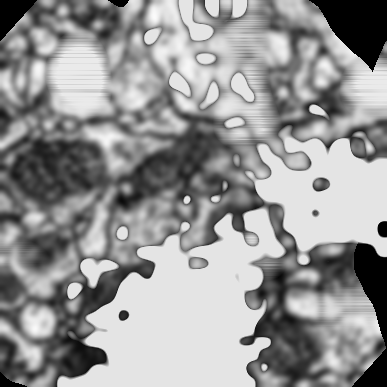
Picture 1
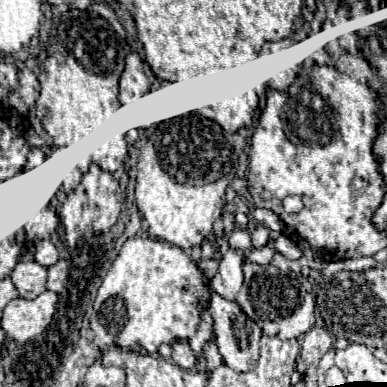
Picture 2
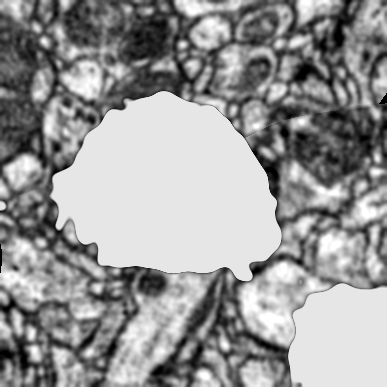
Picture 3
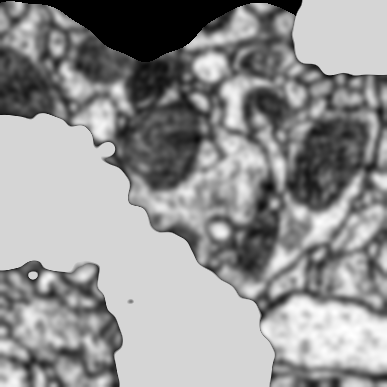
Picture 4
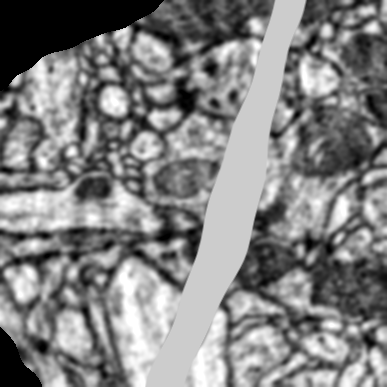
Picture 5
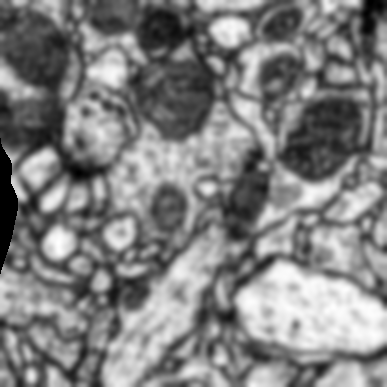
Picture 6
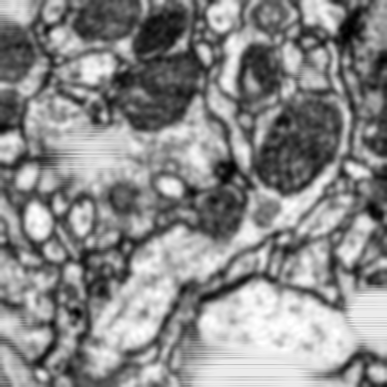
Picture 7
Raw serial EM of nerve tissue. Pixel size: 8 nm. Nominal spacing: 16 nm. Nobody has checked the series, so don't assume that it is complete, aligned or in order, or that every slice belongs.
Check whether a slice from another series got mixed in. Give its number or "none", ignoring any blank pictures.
2

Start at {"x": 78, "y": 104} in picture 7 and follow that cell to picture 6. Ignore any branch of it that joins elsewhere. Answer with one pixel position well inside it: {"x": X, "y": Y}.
{"x": 96, "y": 122}

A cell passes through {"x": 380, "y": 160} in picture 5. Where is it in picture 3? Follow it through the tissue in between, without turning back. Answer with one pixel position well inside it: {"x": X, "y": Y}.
{"x": 193, "y": 66}

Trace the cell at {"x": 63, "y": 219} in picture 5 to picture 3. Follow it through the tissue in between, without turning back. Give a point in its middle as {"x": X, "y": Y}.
{"x": 170, "y": 295}

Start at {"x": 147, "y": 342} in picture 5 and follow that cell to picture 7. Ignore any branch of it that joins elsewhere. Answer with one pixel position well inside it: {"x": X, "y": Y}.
{"x": 270, "y": 325}

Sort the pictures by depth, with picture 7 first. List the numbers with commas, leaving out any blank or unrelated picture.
7, 4, 6, 1, 3, 5

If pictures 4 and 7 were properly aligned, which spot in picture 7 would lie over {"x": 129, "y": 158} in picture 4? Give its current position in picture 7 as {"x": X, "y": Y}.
{"x": 121, "y": 100}

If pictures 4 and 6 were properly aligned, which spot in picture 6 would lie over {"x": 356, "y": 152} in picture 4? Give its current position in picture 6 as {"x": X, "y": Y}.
{"x": 351, "y": 135}

